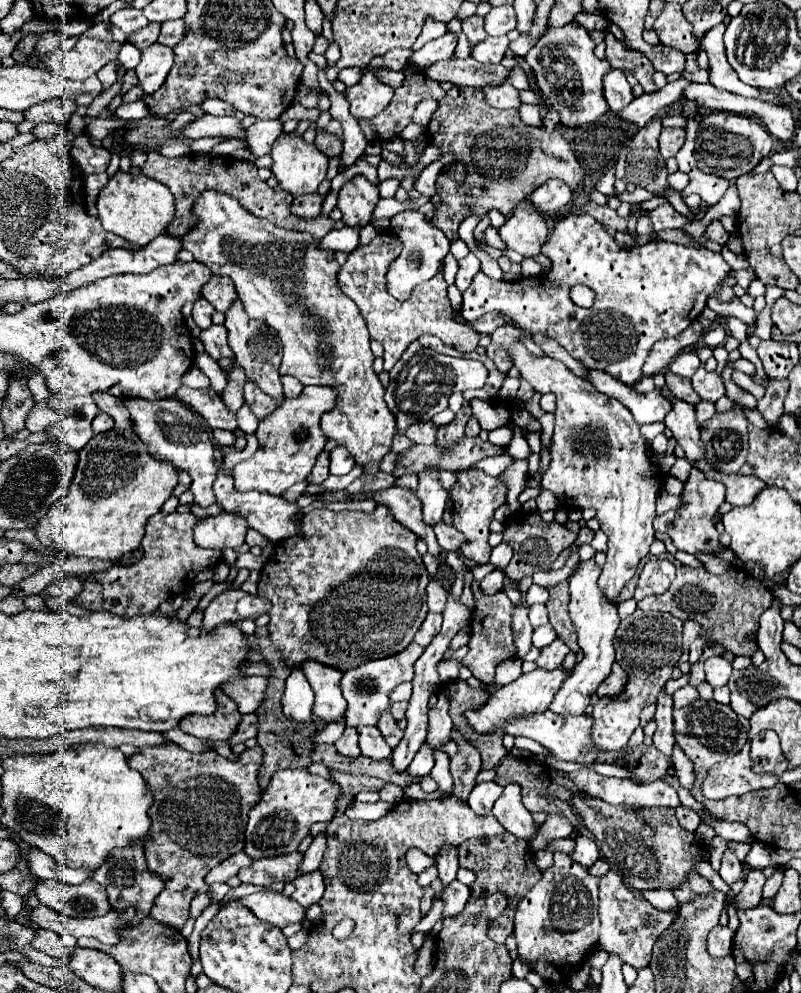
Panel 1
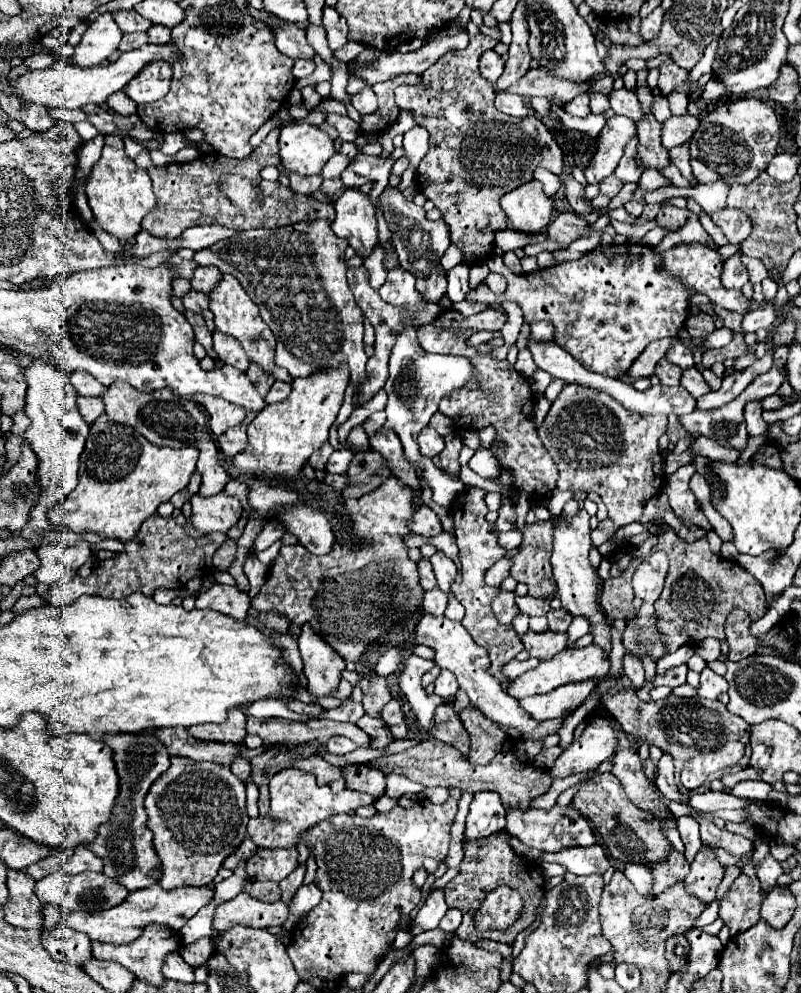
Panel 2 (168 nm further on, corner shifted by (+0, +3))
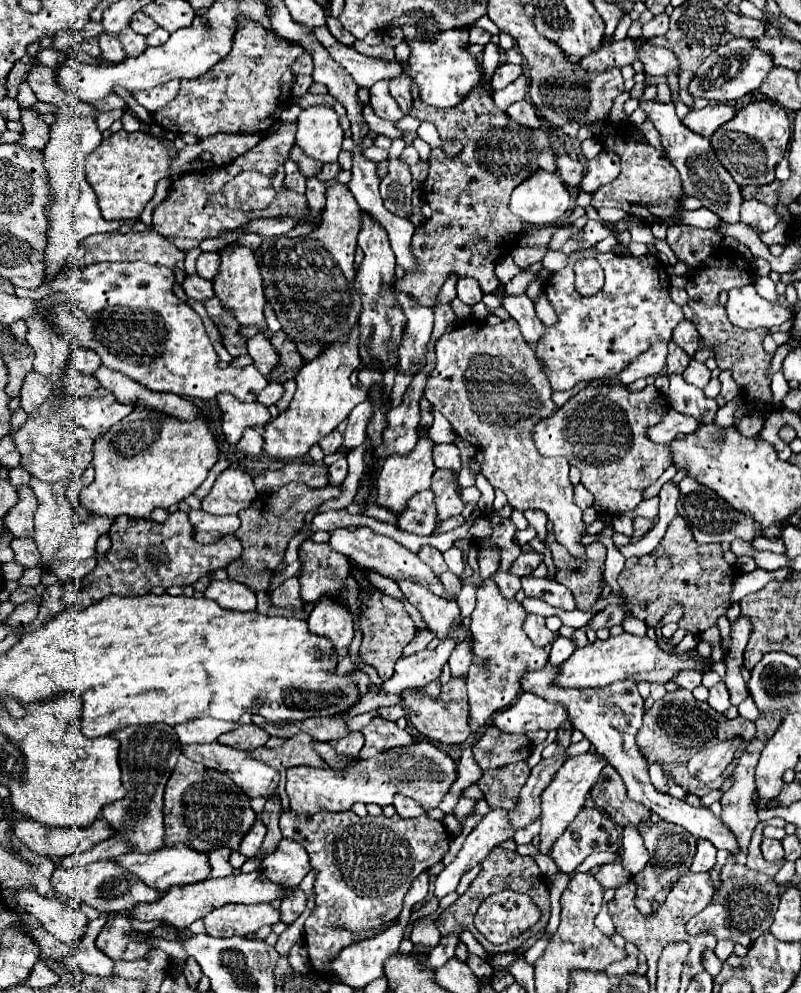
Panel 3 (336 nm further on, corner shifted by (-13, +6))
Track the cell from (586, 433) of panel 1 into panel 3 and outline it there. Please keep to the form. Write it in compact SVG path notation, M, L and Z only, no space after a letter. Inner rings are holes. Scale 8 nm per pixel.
M613 382L613 384L587 386L587 388L583 388L579 394L575 394L569 402L565 402L561 408L557 408L557 410L553 412L553 416L541 420L541 422L535 426L535 430L533 430L533 438L535 438L537 450L539 450L543 456L557 456L557 454L559 454L559 456L565 456L571 466L579 468L579 472L581 472L581 484L597 498L597 504L599 504L603 510L613 510L613 512L615 512L615 510L621 510L621 512L627 512L627 510L633 510L633 508L639 506L639 502L643 500L645 488L649 488L653 482L657 482L659 476L671 466L671 448L669 448L669 444L655 444L655 442L647 436L647 430L649 430L651 426L657 426L657 424L663 420L663 416L667 414L667 410L669 410L667 400L665 400L665 396L663 396L655 386L647 386L647 388L641 390L641 392L629 392L625 386L615 384L615 382Z

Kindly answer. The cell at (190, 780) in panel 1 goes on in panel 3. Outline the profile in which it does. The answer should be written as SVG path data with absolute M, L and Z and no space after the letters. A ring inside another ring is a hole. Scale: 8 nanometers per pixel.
M185 754L179 756L177 766L165 786L165 846L183 842L201 854L209 854L215 848L239 850L241 840L251 830L257 814L251 808L251 798L239 794L223 774L207 770L199 762L191 762Z

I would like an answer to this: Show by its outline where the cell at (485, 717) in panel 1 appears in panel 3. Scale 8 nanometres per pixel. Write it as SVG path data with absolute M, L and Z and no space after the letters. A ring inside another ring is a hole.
M631 634L611 636L607 640L595 640L593 644L587 644L583 648L577 648L563 664L557 668L555 684L561 688L603 688L617 680L647 680L647 682L659 682L667 684L675 672L693 668L699 672L707 670L707 664L711 660L705 660L697 656L695 660L687 660L687 654L671 654L657 646L651 638L637 638Z

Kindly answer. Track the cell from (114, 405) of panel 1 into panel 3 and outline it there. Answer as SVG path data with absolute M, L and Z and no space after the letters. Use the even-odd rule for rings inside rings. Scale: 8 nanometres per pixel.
M79 346L73 348L71 352L71 362L73 368L77 368L79 372L83 372L85 376L93 376L95 370L101 366L101 358L93 352L93 350L83 350Z

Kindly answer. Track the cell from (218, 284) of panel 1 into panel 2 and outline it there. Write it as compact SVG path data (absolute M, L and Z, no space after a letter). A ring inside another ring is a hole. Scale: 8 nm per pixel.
M208 265L208 267L196 267L194 275L190 277L192 289L202 291L202 293L210 293L210 287L214 287L218 283L220 275L222 273L218 273L218 269L214 269L212 265Z

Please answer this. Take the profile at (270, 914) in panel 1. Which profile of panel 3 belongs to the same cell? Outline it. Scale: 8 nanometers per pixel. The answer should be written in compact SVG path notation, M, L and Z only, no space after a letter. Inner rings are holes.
M227 904L203 918L207 934L229 938L247 936L265 924L277 924L281 912L271 904Z

